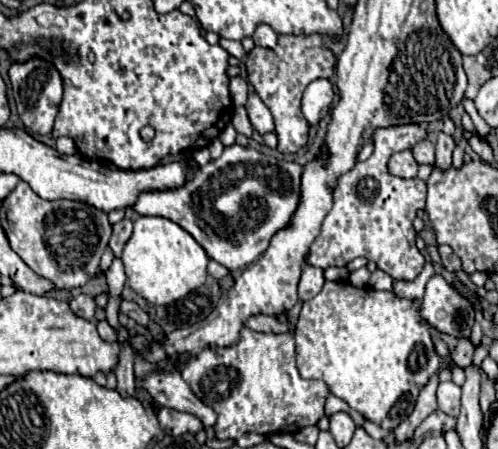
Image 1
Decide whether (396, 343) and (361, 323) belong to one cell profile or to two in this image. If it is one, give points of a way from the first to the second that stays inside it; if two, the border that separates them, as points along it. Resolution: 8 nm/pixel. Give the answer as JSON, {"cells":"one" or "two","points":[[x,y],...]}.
{"cells":"one","points":[[375,339]]}

